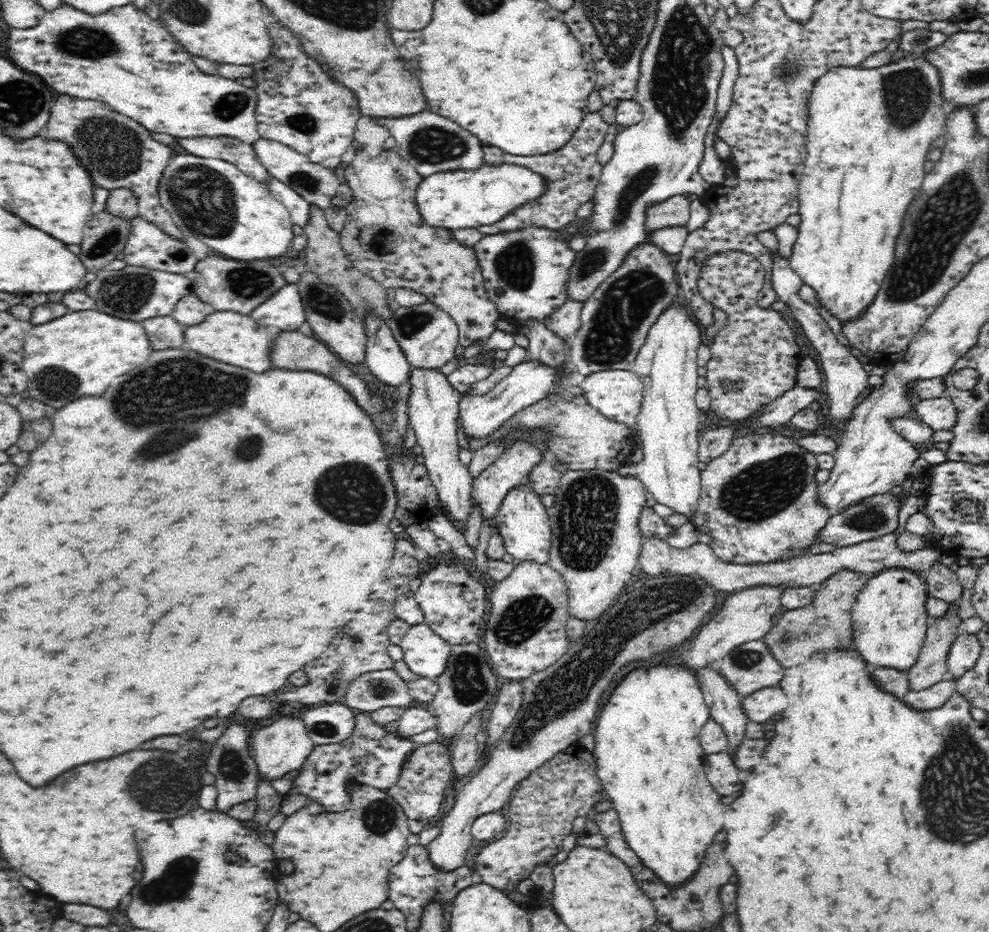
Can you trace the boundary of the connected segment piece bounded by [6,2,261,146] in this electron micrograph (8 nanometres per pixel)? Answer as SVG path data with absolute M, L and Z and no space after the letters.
M133 2L116 6L102 14L88 14L64 3L54 10L46 11L36 28L12 28L6 38L6 48L8 56L22 70L38 74L60 94L100 100L112 110L140 122L150 132L164 132L174 138L234 137L250 146L261 139L257 130L256 89L230 78L204 74L194 65L192 56L176 41L175 36Z

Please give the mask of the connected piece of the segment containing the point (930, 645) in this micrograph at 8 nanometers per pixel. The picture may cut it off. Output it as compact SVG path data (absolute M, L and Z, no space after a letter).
M952 605L944 616L937 618L933 626L927 627L920 656L916 664L907 670L910 691L929 689L948 677L949 648L958 635L957 628L961 623L956 615L956 605Z

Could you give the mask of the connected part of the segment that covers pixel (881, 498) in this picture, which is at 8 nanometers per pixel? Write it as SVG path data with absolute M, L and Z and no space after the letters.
M891 493L873 496L859 505L846 509L843 513L831 516L818 537L823 543L842 547L891 534L898 528L898 504L900 500Z

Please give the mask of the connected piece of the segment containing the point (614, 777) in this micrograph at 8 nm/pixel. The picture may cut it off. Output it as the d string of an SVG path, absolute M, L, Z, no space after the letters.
M674 660L674 664L666 666L654 665L651 667L641 666L636 668L634 672L630 672L616 690L610 694L606 706L602 708L600 716L597 718L598 725L594 729L595 747L593 755L596 757L597 775L601 780L602 792L605 794L606 799L610 800L614 811L618 813L619 821L621 822L621 829L628 842L628 846L640 856L640 860L644 862L644 866L648 866L650 870L654 870L654 874L666 884L666 886L681 887L687 883L693 874L699 869L702 861L705 859L704 854L707 854L708 847L714 842L714 836L723 829L723 818L726 805L722 804L721 796L715 791L715 788L710 784L710 781L705 775L705 752L702 748L699 734L704 723L711 718L704 696L700 687L698 687L698 680L694 673L690 673L686 667L680 667L678 662Z

